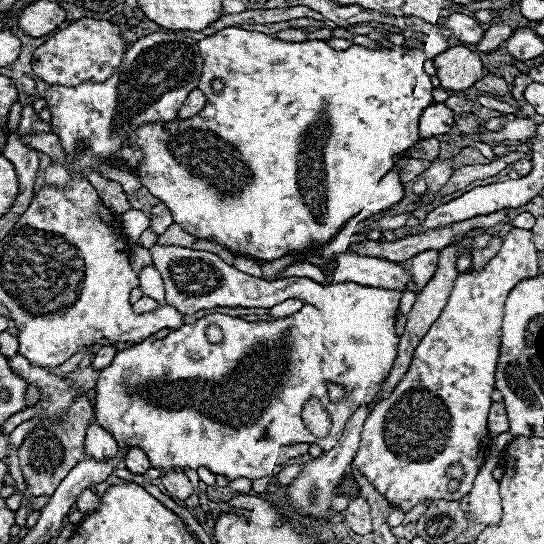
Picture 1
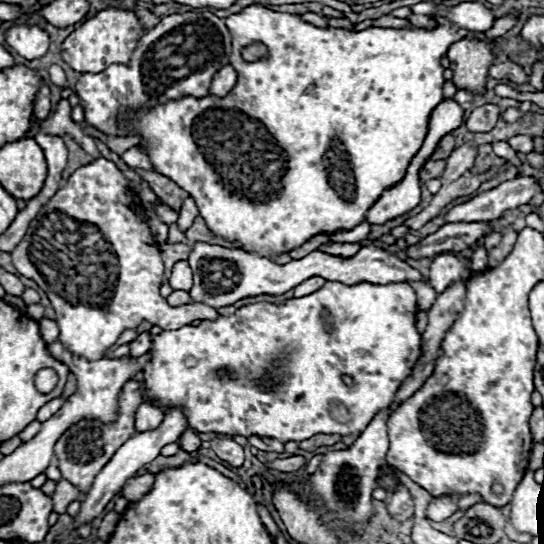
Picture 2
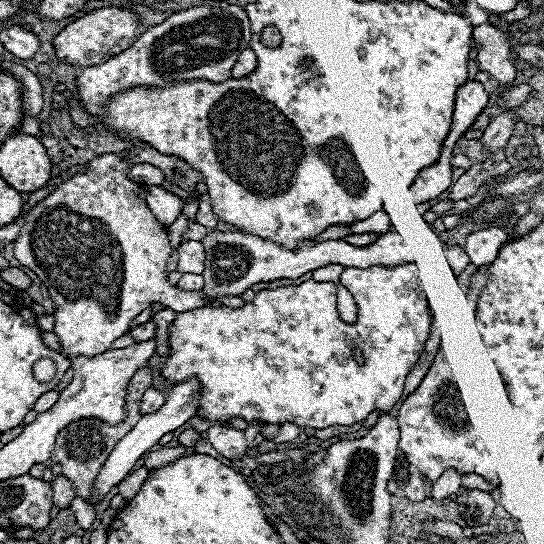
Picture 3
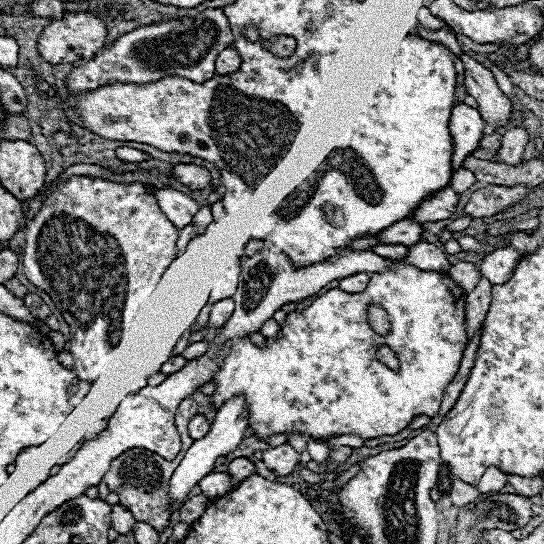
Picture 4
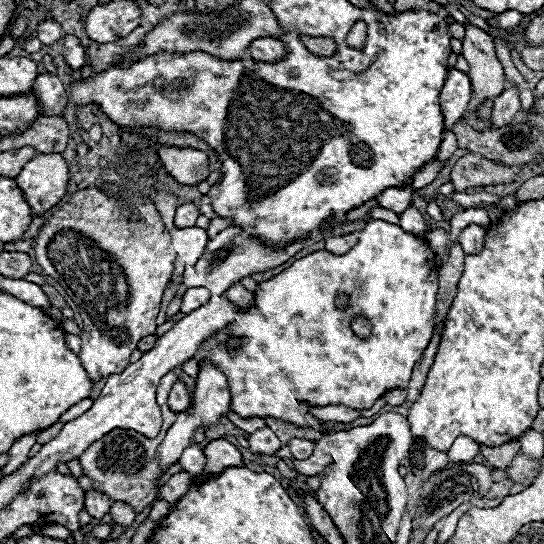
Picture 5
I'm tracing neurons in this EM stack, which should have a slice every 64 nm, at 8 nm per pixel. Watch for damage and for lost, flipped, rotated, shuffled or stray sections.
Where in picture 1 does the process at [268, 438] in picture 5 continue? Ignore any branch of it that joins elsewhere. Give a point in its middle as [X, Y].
[178, 485]

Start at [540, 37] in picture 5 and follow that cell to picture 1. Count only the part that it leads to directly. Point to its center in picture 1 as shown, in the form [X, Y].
[524, 45]

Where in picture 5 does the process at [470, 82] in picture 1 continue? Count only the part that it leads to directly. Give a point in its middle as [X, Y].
[485, 74]

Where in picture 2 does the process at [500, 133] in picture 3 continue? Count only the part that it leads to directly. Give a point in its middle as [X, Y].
[463, 160]

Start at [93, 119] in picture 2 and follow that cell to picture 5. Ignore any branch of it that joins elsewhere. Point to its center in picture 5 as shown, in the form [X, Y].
[227, 35]

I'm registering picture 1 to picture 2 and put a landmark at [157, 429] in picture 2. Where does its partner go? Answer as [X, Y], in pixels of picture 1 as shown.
[111, 451]

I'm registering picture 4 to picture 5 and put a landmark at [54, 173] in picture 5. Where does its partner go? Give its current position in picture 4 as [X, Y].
[29, 161]

